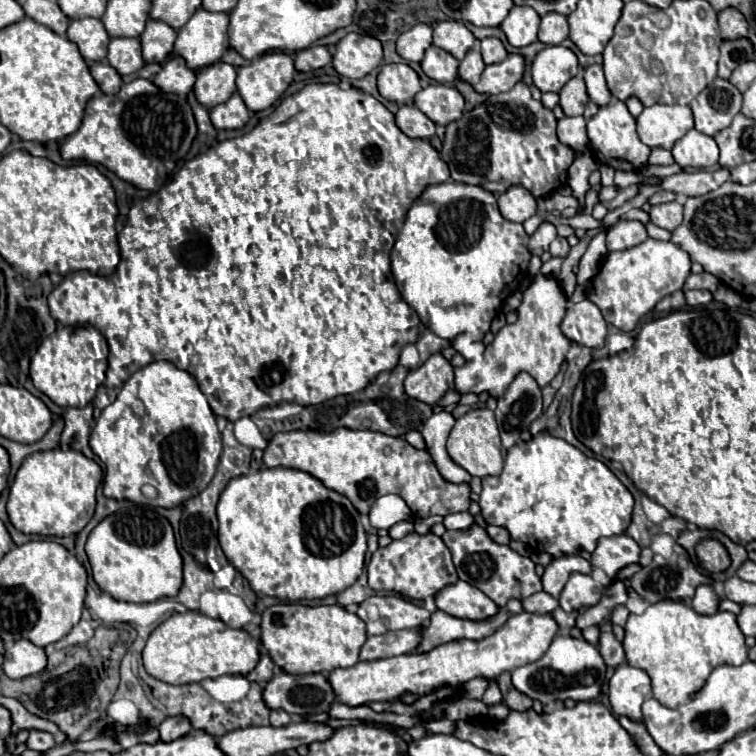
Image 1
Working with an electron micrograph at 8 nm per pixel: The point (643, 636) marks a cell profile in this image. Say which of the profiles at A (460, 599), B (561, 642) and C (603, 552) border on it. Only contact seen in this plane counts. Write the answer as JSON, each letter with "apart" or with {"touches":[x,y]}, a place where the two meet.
{"A":"apart","B":"apart","C":"apart"}

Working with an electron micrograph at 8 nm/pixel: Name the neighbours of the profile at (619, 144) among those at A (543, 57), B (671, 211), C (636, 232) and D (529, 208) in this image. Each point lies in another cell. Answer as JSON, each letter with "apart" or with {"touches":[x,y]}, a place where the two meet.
{"A":"apart","B":"apart","C":"apart","D":"apart"}

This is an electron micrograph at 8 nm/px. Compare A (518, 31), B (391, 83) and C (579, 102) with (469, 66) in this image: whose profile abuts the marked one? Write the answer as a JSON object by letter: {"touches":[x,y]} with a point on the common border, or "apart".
{"A":"apart","B":"apart","C":"apart"}

